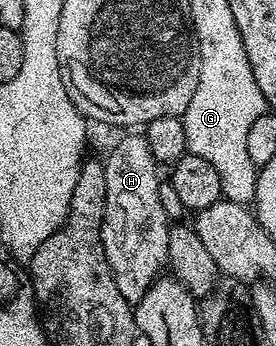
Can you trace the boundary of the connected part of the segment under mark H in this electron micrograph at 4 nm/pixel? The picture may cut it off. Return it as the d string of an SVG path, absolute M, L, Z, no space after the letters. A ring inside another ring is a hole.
M145 135L126 136L110 152L110 157L105 157L106 166L106 205L102 219L102 245L104 254L108 258L108 266L112 270L112 278L116 278L116 290L124 294L126 301L131 306L136 306L140 298L152 287L155 280L159 279L161 268L167 267L168 261L168 234L171 221L164 214L160 206L160 181L159 165L153 158L149 142Z

